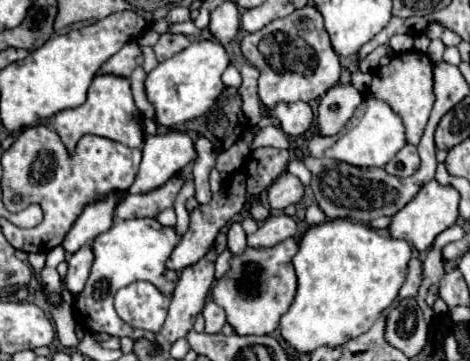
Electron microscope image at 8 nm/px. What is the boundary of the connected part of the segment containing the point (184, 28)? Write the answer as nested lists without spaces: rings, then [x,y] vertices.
[[[192,19],[185,23],[171,25],[168,32],[173,34],[184,34],[186,36],[199,36],[201,33],[194,25]]]

